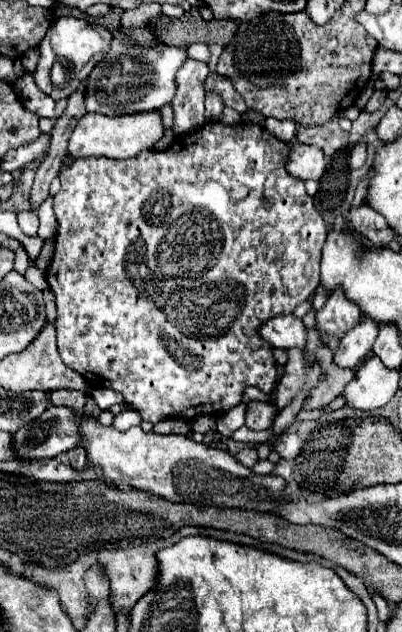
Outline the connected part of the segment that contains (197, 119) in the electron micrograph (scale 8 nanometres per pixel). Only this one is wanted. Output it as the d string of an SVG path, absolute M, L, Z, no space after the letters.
M187 60L177 74L177 94L173 98L175 108L175 134L187 134L205 124L203 100L205 100L205 78L209 74L207 64L197 60Z

